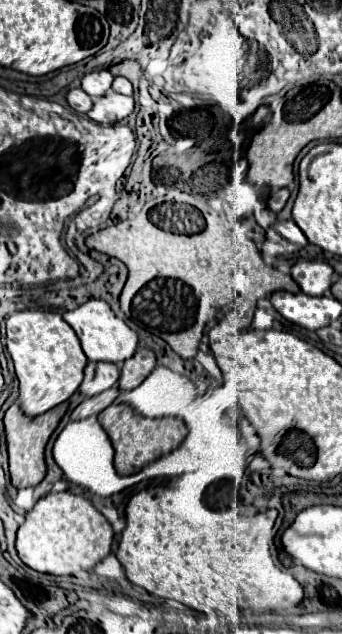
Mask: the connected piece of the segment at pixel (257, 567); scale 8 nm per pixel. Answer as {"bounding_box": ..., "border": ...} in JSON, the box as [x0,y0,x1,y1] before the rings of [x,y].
{"bounding_box":[116,474,304,614],"border":[[[184,474],[176,490],[168,490],[166,486],[160,488],[160,492],[138,492],[130,498],[126,506],[126,528],[122,530],[116,550],[116,558],[124,566],[126,578],[158,598],[178,600],[180,604],[204,614],[208,610],[226,612],[230,608],[240,612],[246,608],[254,612],[266,612],[298,606],[304,598],[302,586],[294,580],[294,576],[274,566],[268,550],[268,542],[274,540],[272,528],[278,512],[270,510],[270,514],[236,518],[232,510],[212,510],[212,506],[204,502],[208,494],[216,494],[216,486],[200,486],[200,478],[192,482],[192,478]]]}

